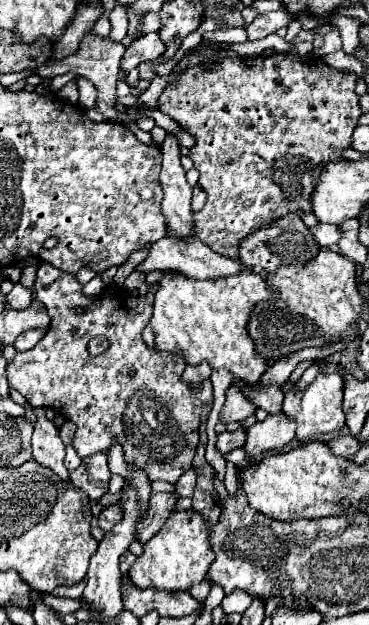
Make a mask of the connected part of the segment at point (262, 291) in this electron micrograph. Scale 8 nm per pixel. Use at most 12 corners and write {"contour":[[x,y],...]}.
{"contour":[[248,267],[206,281],[166,271],[156,349],[256,383],[266,357],[246,325],[274,297]]}

